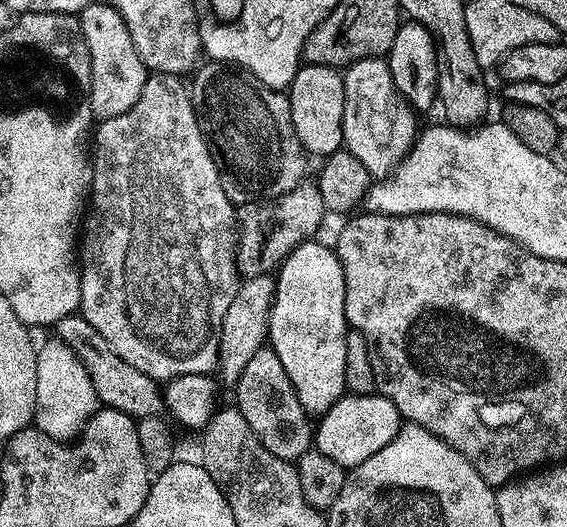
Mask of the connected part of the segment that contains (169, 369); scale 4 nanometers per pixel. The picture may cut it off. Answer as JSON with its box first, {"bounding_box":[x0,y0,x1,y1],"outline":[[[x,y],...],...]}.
{"bounding_box":[81,74,241,381],"outline":[[[148,74],[145,89],[141,89],[141,97],[137,97],[133,109],[121,113],[121,117],[104,119],[94,128],[95,155],[93,151],[93,166],[91,167],[91,194],[89,196],[89,210],[85,215],[85,226],[81,231],[81,314],[97,333],[133,369],[148,375],[156,381],[168,381],[177,375],[211,375],[216,370],[219,357],[219,334],[221,321],[233,305],[233,297],[239,291],[241,282],[235,270],[235,237],[237,224],[235,221],[236,208],[225,197],[225,189],[221,189],[219,170],[213,161],[211,152],[207,150],[207,140],[195,118],[195,111],[191,108],[191,96],[186,82],[177,75]]]}

